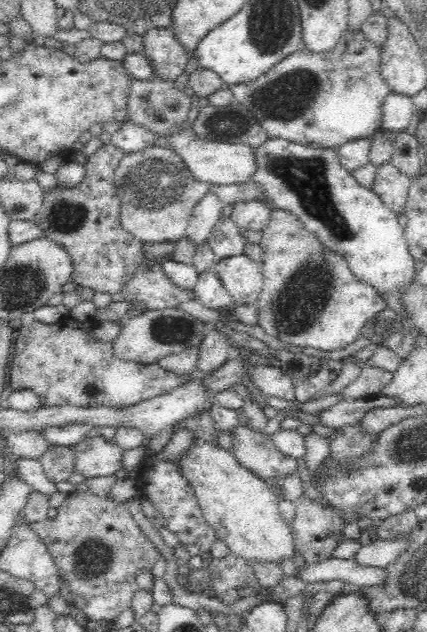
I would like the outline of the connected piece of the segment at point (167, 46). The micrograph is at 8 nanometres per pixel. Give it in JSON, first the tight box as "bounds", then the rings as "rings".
{"bounds":[143,28,188,81],"rings":[[[152,28],[143,33],[144,52],[152,62],[154,78],[175,81],[188,65],[185,48],[169,28]]]}

